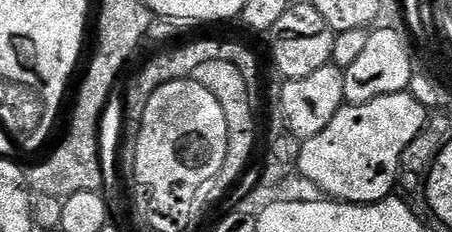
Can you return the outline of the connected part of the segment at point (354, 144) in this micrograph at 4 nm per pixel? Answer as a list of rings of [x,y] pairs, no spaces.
[[[413,92],[379,96],[363,104],[346,104],[339,112],[335,112],[335,120],[331,120],[331,124],[327,124],[319,136],[311,136],[302,141],[297,170],[301,176],[313,181],[330,199],[350,204],[382,202],[394,193],[401,177],[403,152],[407,144],[411,144],[411,140],[415,140],[415,136],[419,136],[419,132],[425,129],[430,115],[420,97]]]

